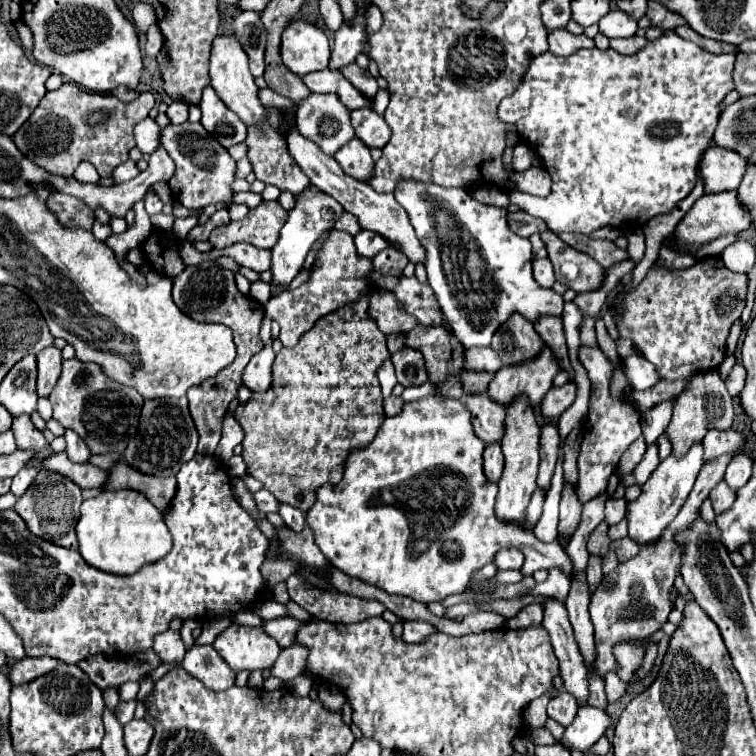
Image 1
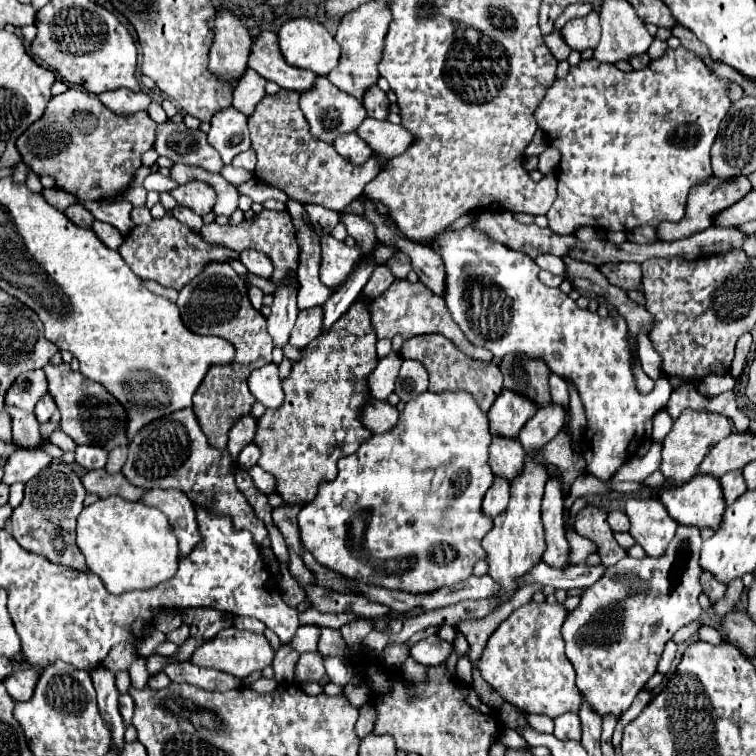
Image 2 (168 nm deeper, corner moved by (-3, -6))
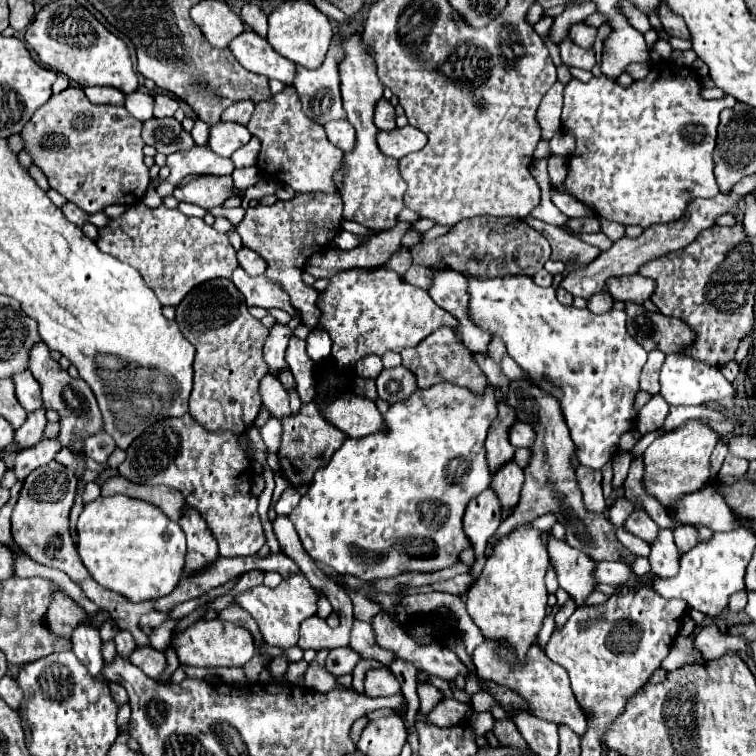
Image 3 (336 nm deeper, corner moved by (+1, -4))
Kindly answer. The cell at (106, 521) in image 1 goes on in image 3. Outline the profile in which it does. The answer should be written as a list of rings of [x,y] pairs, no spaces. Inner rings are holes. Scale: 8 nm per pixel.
[[[122,495],[98,497],[84,505],[84,511],[78,519],[78,555],[94,581],[98,581],[102,587],[116,591],[132,603],[156,601],[170,595],[182,579],[186,563],[186,537],[178,523],[168,519],[158,507],[146,501]]]

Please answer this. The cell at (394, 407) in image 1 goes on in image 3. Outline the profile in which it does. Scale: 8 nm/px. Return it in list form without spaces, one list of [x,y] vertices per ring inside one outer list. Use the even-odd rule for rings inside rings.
[[[356,393],[338,395],[334,403],[326,403],[326,407],[322,407],[322,417],[352,439],[366,437],[384,427],[384,419],[374,401]]]

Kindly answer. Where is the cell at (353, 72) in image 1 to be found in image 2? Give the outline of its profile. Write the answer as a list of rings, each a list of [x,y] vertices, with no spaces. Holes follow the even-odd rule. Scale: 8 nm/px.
[[[372,85],[372,87],[366,91],[366,97],[362,99],[362,103],[364,103],[366,113],[368,113],[370,117],[374,117],[374,119],[386,119],[390,101],[388,101],[386,93],[384,93],[378,85]]]

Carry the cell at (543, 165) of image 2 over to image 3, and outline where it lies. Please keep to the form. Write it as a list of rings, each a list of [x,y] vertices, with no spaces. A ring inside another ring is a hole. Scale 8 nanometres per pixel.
[[[556,133],[552,139],[550,139],[550,149],[552,149],[552,155],[564,155],[568,157],[576,147],[576,139],[572,133]]]

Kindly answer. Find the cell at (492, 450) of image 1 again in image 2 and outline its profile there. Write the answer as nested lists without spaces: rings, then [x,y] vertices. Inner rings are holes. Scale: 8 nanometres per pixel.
[[[494,477],[494,483],[490,485],[484,503],[482,503],[482,511],[490,517],[496,517],[498,513],[502,513],[508,505],[508,497],[510,497],[510,483],[502,477]]]

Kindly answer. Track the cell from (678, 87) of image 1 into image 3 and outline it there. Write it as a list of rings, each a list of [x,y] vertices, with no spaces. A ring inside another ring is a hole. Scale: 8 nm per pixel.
[[[662,65],[648,73],[648,79],[634,81],[628,89],[616,81],[592,77],[588,83],[572,79],[564,89],[562,129],[576,137],[576,151],[568,157],[568,193],[588,205],[596,215],[622,225],[650,227],[670,223],[686,213],[690,201],[698,197],[714,197],[720,193],[714,177],[714,145],[720,111],[734,107],[736,99],[724,97],[706,101],[700,97],[696,75],[684,67]]]

